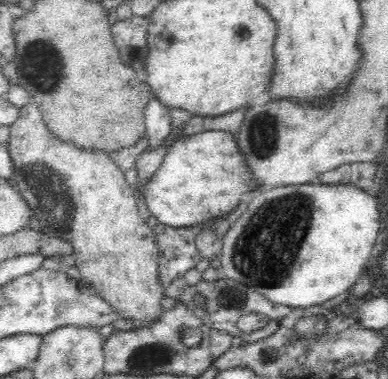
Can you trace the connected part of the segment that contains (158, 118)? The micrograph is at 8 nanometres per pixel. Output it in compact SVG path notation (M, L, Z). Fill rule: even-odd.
M152 96L148 100L148 104L144 106L145 129L149 140L148 149L164 144L168 134L172 132L173 126L168 112L169 108L164 106L155 96Z

